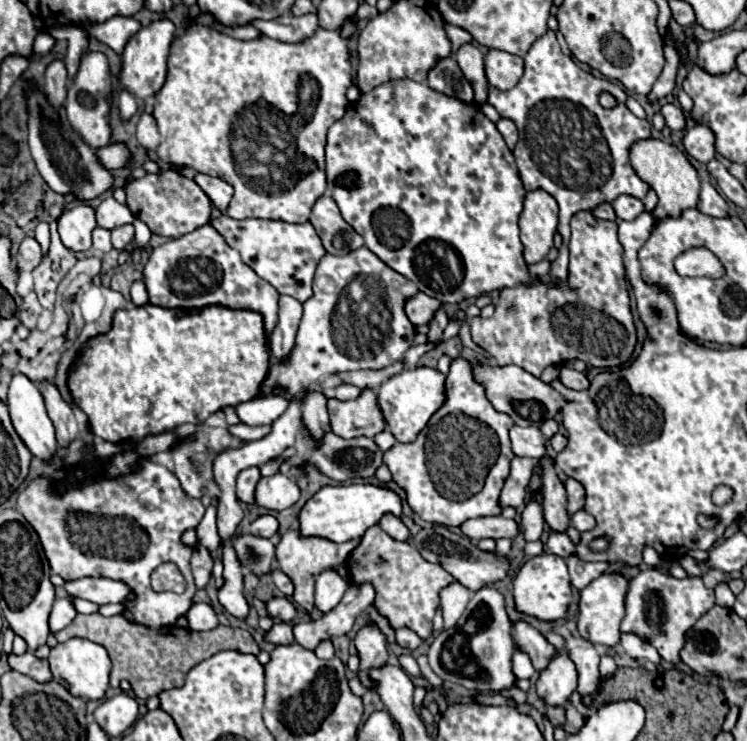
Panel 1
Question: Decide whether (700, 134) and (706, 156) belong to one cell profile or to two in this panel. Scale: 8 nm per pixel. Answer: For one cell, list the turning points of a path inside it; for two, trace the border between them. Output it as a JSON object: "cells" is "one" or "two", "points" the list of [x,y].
{"cells":"one","points":[[706,145]]}

